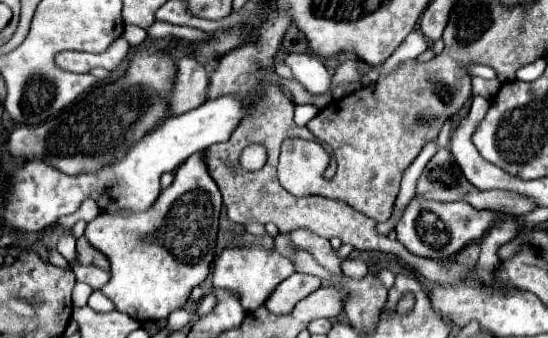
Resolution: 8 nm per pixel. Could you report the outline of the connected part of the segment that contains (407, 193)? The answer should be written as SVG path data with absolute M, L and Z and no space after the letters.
M434 139L423 147L417 158L406 169L401 180L400 191L394 204L392 216L389 221L385 221L385 223L377 223L379 235L387 235L387 233L391 231L391 227L395 227L399 217L401 217L403 209L415 196L417 180L422 174L425 165L427 165L437 151L437 141Z

